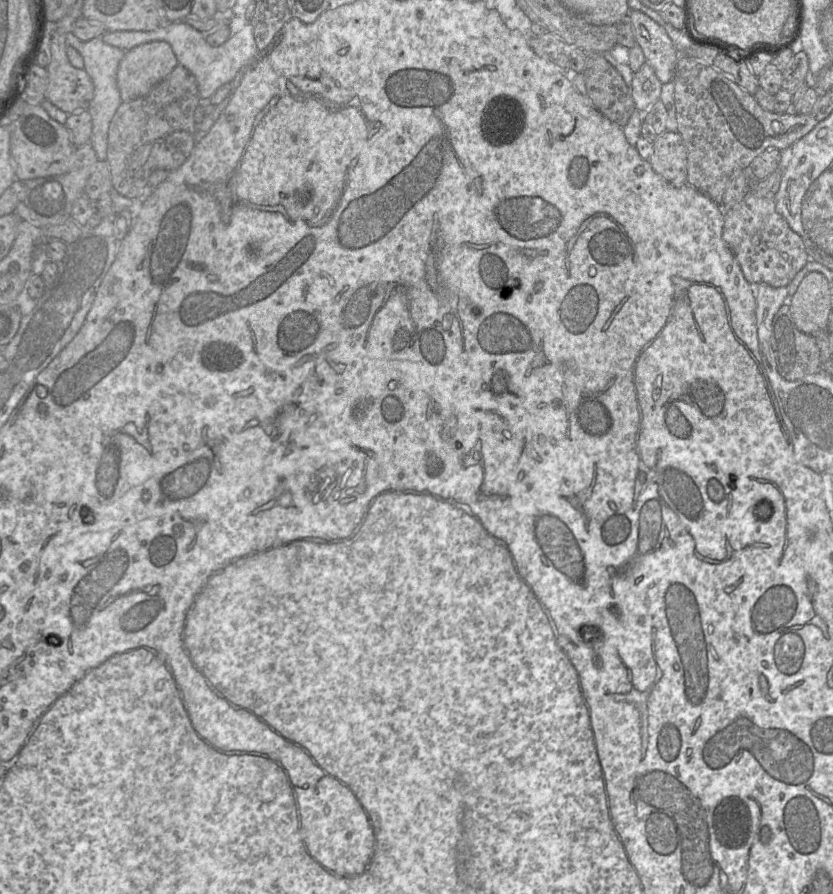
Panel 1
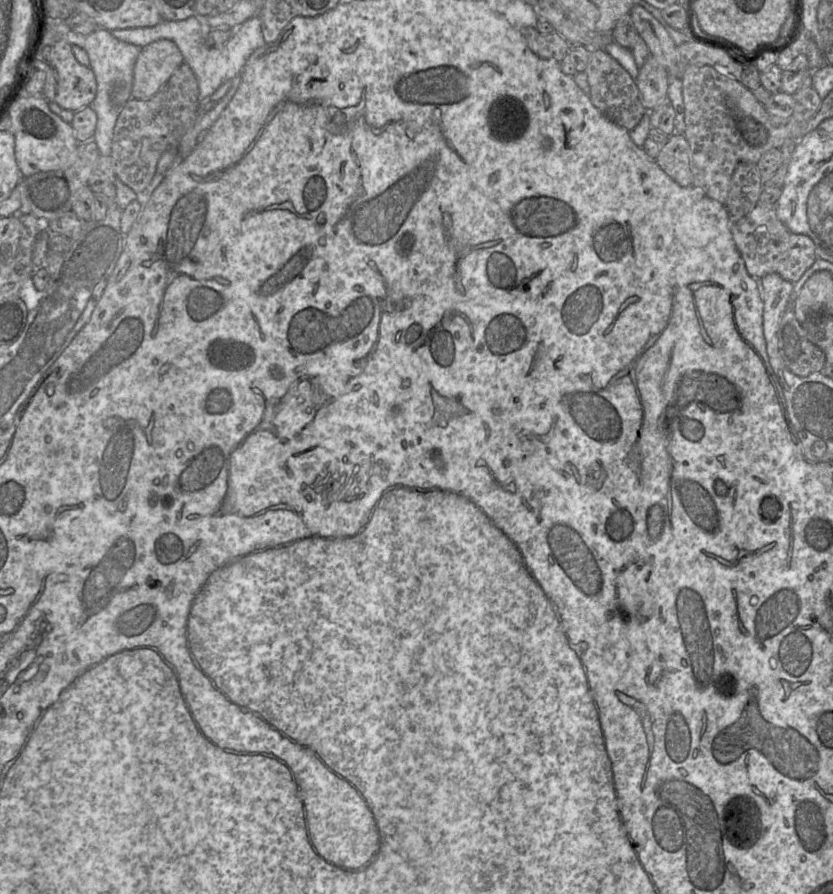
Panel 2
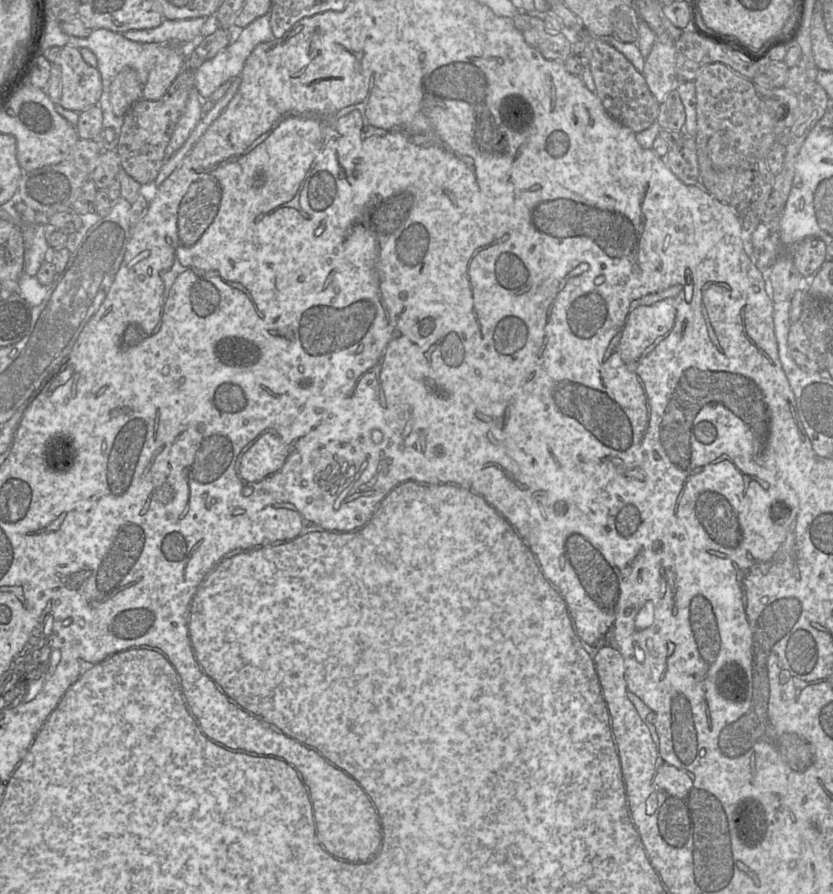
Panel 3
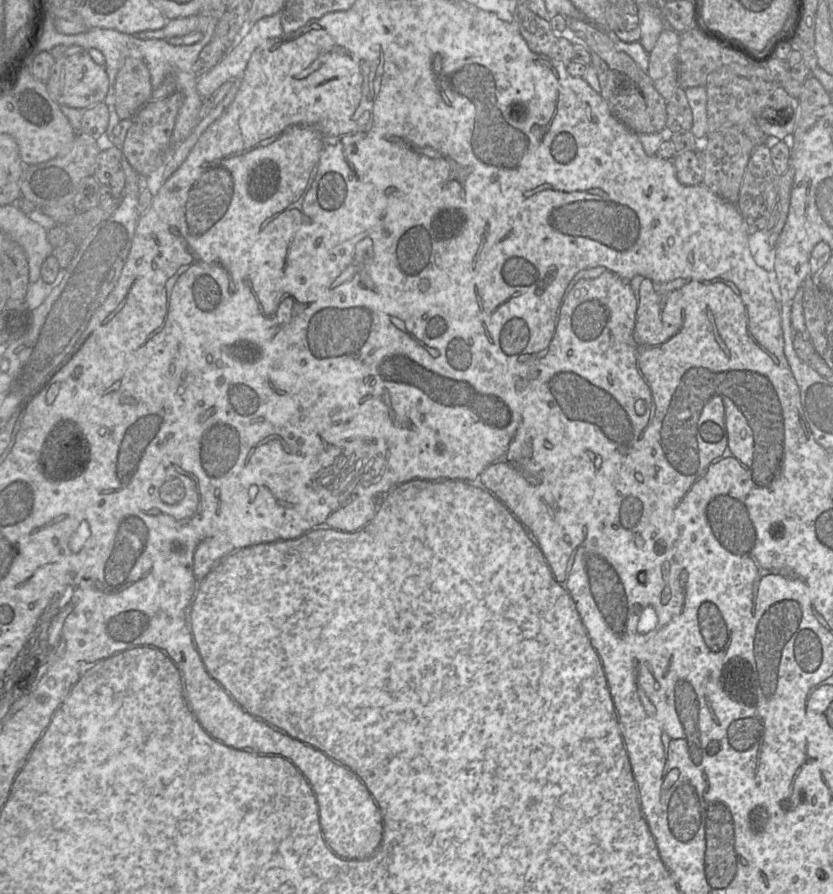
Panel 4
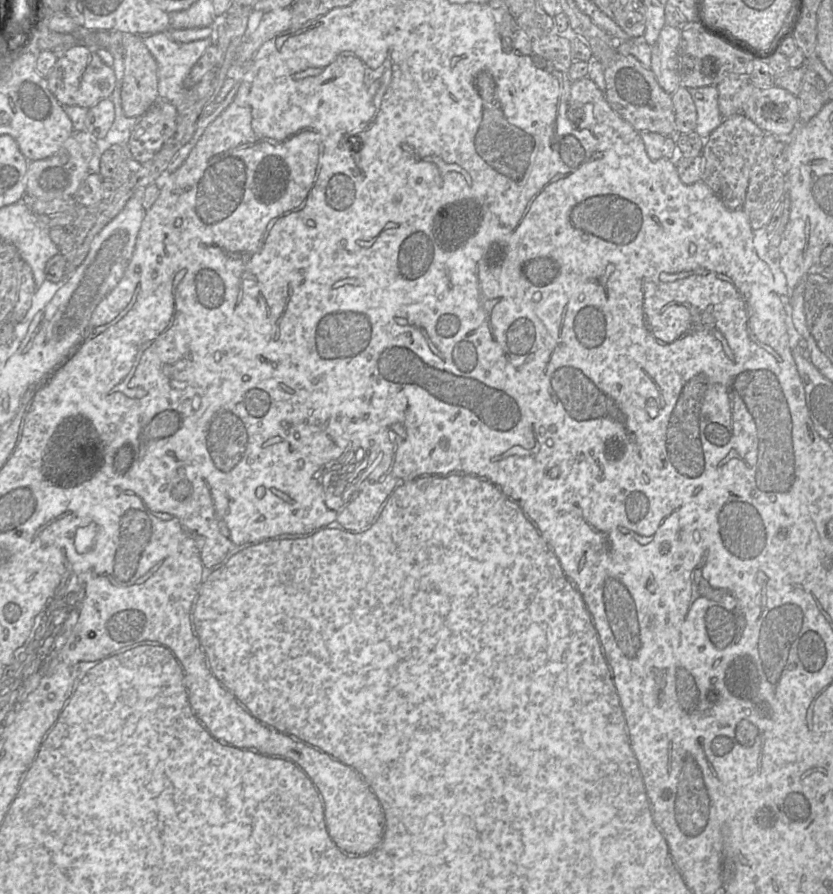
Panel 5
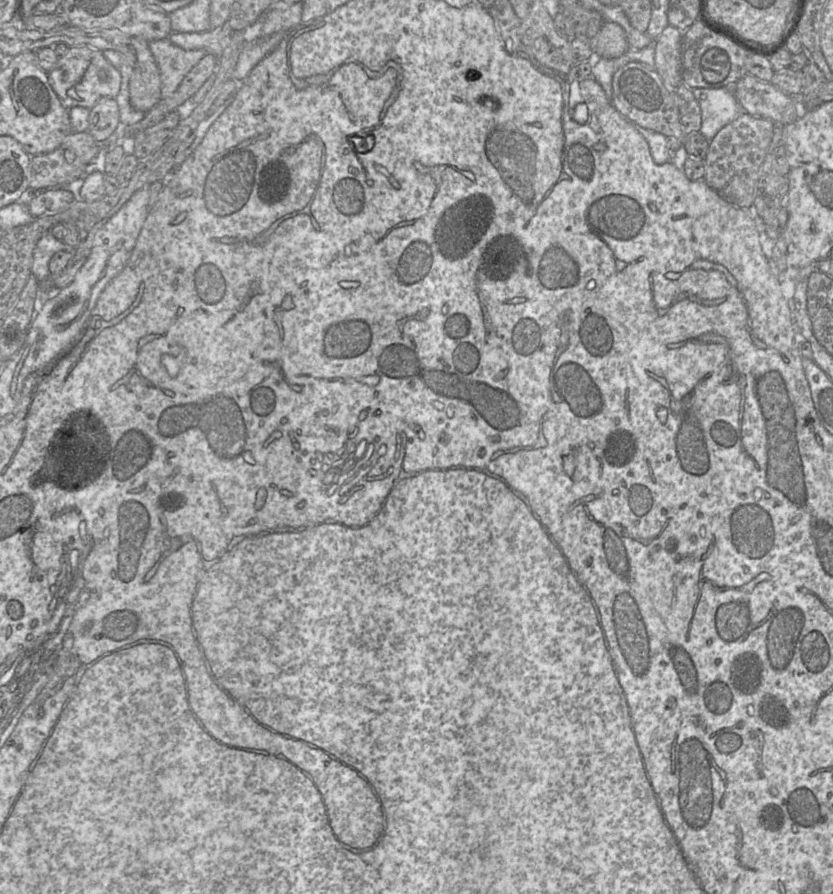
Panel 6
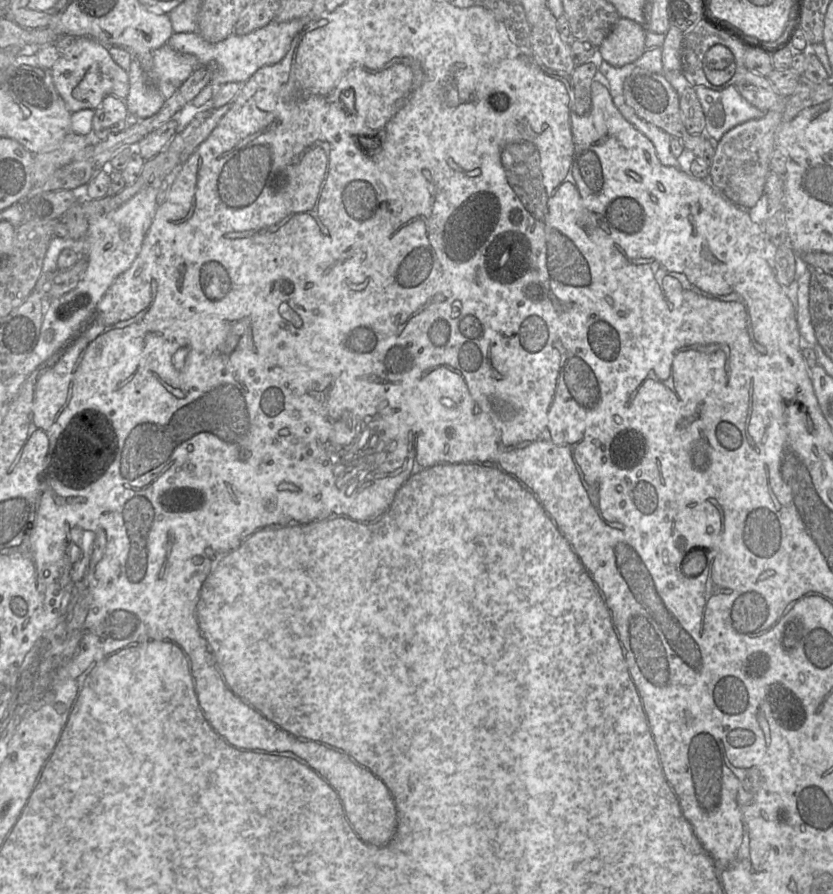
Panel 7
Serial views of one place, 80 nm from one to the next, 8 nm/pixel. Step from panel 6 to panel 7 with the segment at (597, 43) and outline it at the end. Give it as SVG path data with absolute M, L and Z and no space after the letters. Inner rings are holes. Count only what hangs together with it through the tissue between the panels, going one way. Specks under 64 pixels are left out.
M620 17L599 46L604 61L614 67L635 62L645 52L646 30L639 23Z

